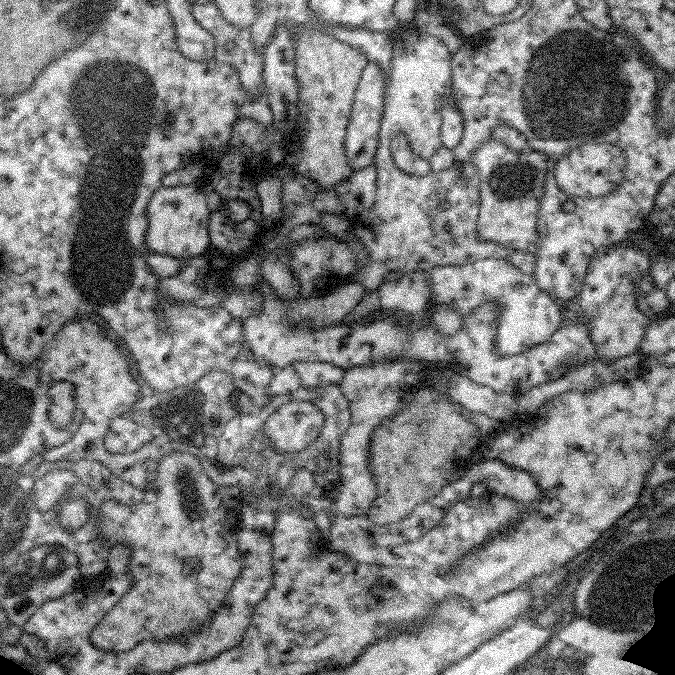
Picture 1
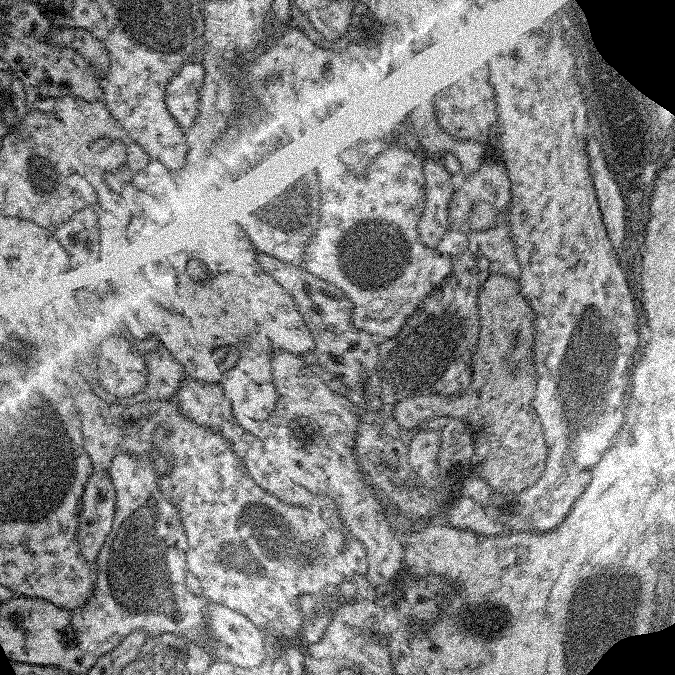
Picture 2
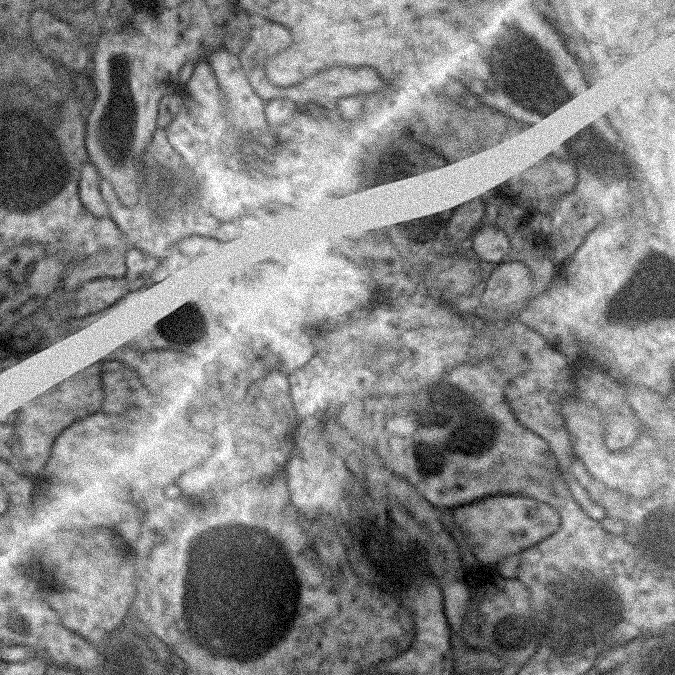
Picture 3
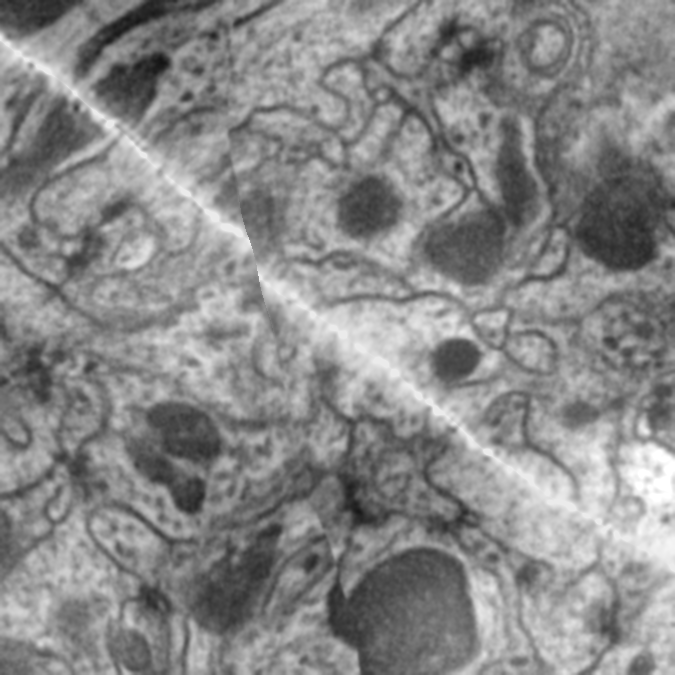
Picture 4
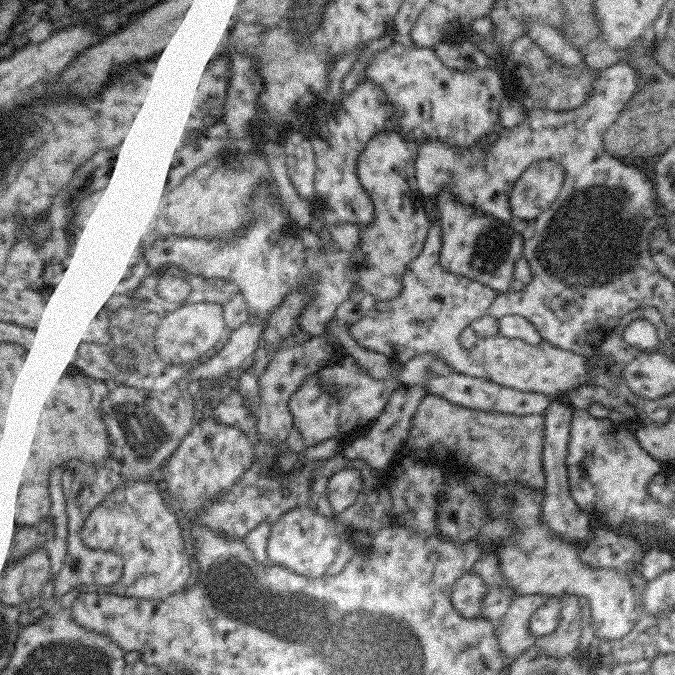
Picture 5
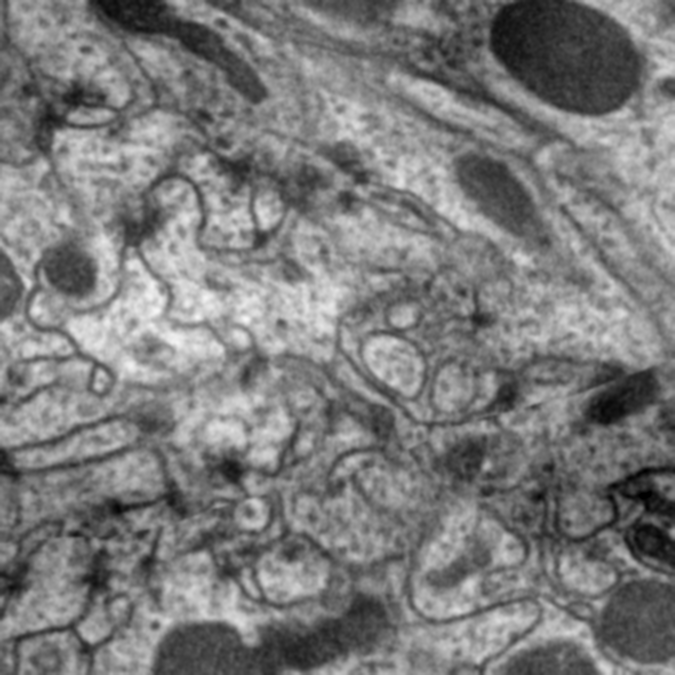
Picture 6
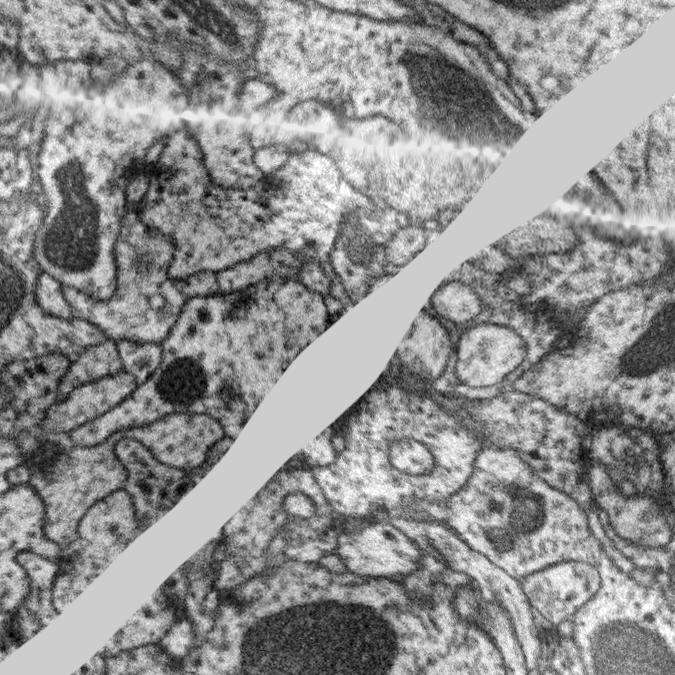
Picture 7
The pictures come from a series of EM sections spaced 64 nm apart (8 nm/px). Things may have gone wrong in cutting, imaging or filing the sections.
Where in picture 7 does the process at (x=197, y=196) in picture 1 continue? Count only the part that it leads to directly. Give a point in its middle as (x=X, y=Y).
(x=384, y=550)

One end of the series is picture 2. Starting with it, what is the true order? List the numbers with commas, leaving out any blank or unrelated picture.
2, 4, 3, 7, 6, 5, 1

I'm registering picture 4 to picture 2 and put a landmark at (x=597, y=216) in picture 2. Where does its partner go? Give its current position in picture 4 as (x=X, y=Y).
(x=242, y=25)

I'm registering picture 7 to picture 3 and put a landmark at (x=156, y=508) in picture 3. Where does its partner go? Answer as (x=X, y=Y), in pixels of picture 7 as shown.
(x=199, y=615)

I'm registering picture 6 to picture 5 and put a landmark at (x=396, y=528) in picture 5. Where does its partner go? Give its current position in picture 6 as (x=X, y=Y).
(x=192, y=551)

